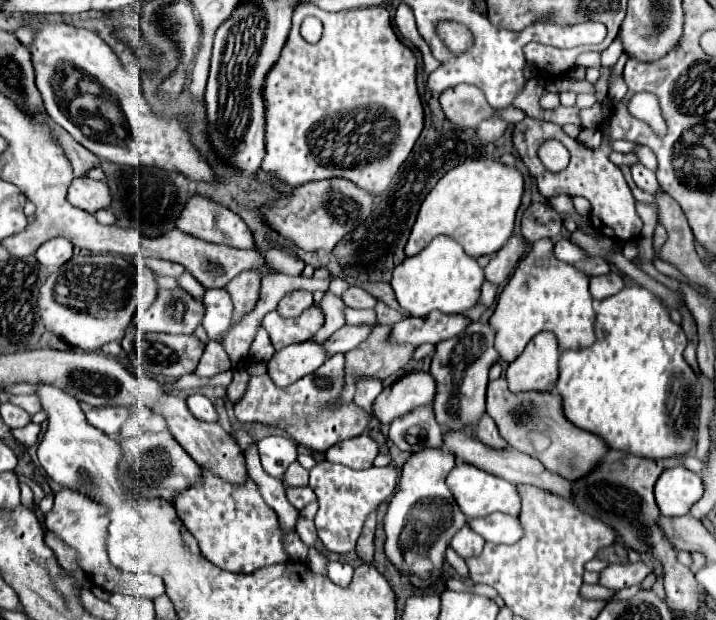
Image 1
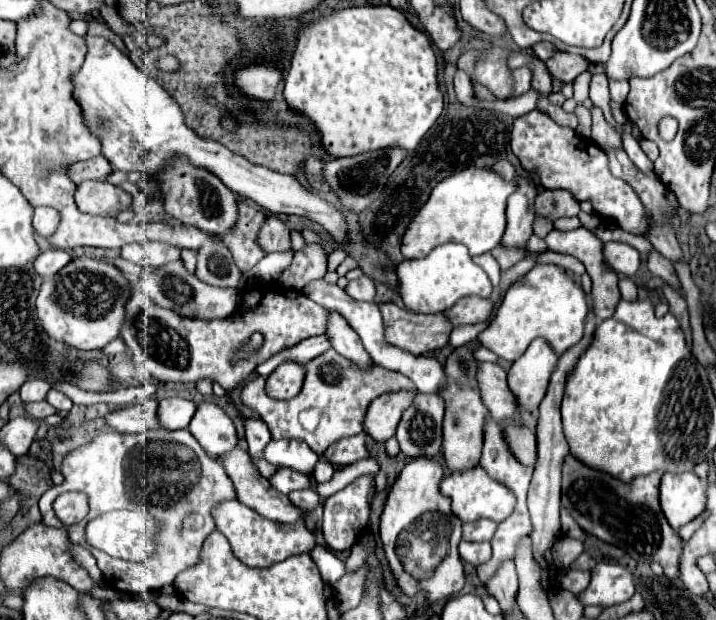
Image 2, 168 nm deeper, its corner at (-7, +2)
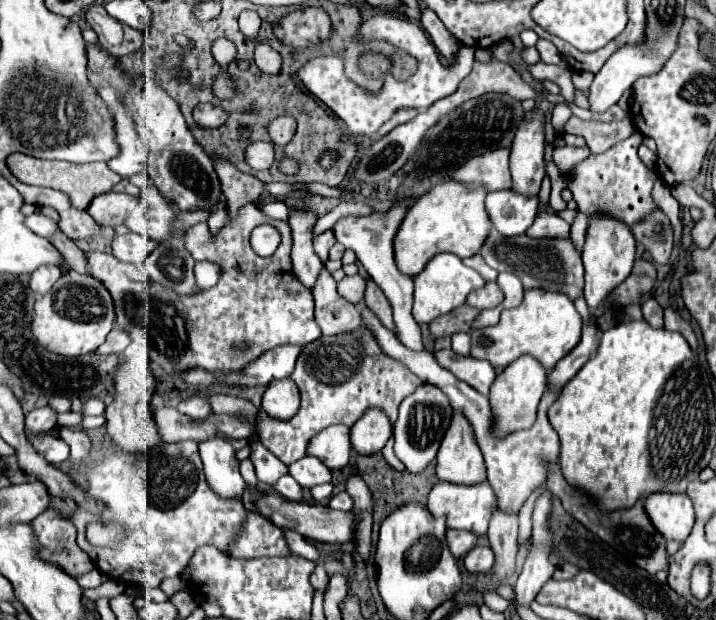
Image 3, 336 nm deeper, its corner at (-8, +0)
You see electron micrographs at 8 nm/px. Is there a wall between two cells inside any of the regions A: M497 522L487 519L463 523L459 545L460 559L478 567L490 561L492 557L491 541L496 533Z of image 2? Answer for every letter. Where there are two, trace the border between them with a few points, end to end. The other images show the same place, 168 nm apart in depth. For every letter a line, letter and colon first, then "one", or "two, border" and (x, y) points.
A: two, border (462, 541), (476, 541), (490, 541)

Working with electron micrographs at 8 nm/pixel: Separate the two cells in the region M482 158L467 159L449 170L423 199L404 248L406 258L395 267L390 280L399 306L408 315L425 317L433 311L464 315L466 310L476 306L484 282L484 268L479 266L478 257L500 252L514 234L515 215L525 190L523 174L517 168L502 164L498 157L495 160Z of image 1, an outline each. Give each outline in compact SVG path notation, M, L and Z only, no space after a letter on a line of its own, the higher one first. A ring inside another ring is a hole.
M498 157L495 160L467 159L449 170L438 180L437 185L428 191L427 197L423 199L417 219L412 226L409 240L405 245L406 257L414 256L423 251L436 236L452 236L463 246L465 252L474 258L483 255L492 255L500 252L514 234L515 215L521 206L521 198L525 190L523 174L514 167L502 164Z
M436 236L423 251L414 256L406 257L393 270L390 283L399 306L401 306L406 314L413 317L425 317L433 311L449 315L464 315L466 310L477 305L481 294L481 285L484 282L484 268L479 266L477 259L469 256L463 249L463 246L452 236Z

